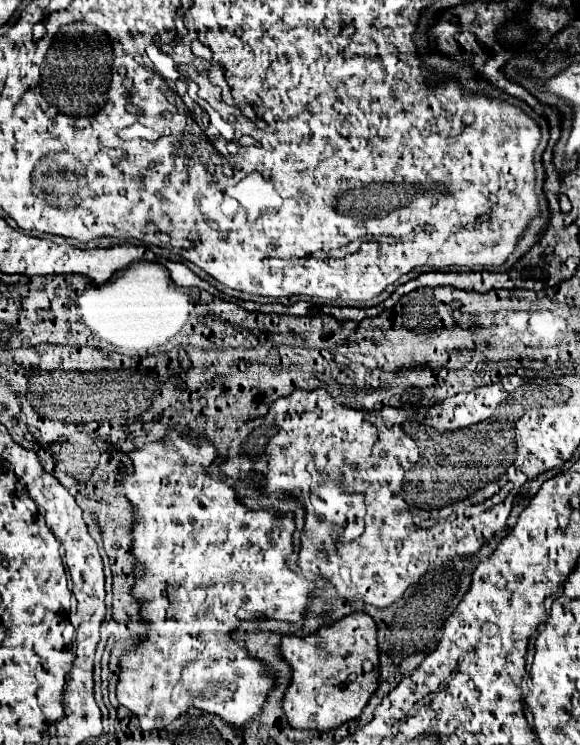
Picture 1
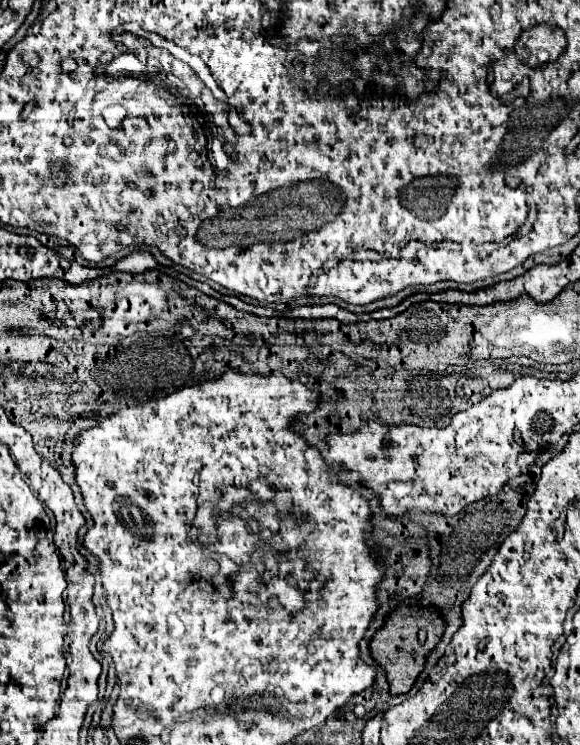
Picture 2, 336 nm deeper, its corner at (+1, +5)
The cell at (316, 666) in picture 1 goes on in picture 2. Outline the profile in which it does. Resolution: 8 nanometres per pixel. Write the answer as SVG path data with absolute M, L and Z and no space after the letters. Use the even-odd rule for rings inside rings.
M402 604L394 610L394 614L388 616L386 624L374 634L374 638L370 642L370 650L372 650L374 660L380 666L384 666L386 672L388 672L388 682L390 682L390 694L392 696L406 694L414 686L414 682L418 680L418 676L424 670L428 654L440 642L444 626L446 624L442 624L442 616L438 616L438 612L434 612L434 608ZM420 630L422 630L422 640L418 636Z

